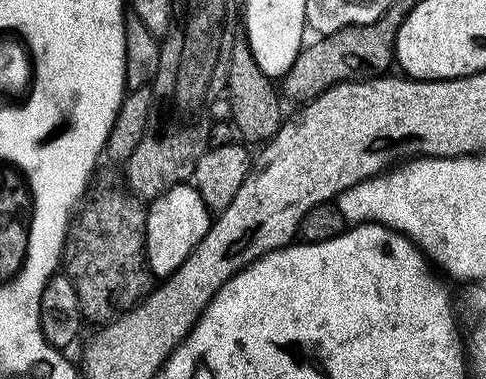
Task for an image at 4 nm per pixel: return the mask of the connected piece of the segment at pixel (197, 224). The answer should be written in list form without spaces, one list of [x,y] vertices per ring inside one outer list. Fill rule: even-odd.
[[[180,183],[167,189],[148,204],[145,213],[145,256],[149,262],[149,272],[155,277],[168,277],[191,257],[195,245],[203,241],[209,232],[211,212],[199,197],[196,187]]]

